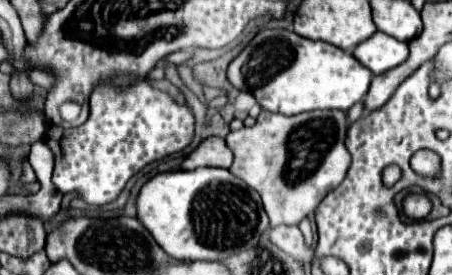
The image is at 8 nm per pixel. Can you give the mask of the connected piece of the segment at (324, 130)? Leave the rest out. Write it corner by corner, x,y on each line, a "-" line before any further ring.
261,111
253,127
227,135
225,141
235,153
229,171
259,191
271,227
299,225
345,179
351,163
351,155
343,145
345,133
347,115
343,111
309,111
293,117

